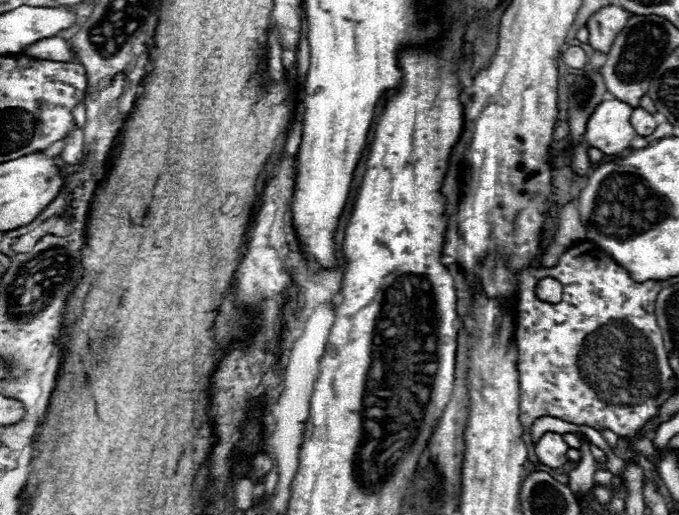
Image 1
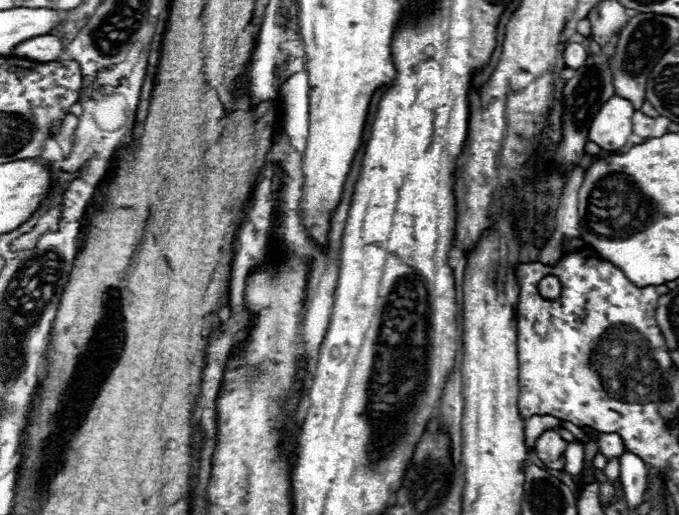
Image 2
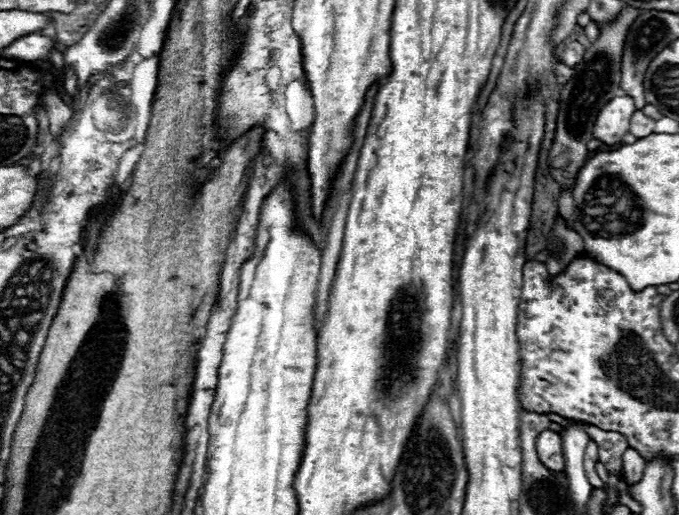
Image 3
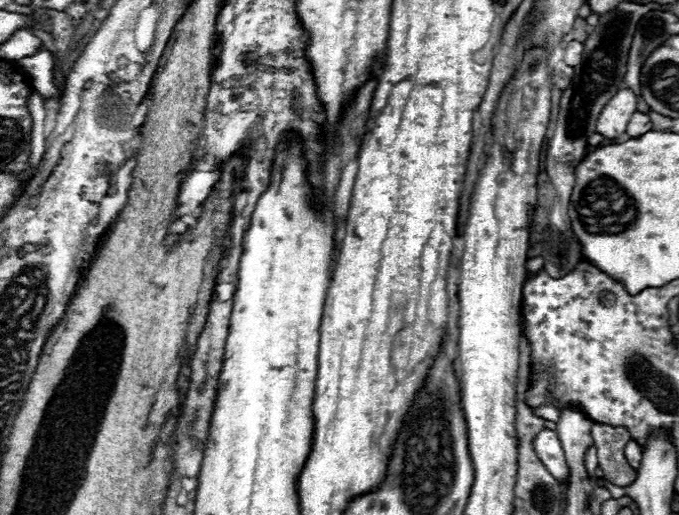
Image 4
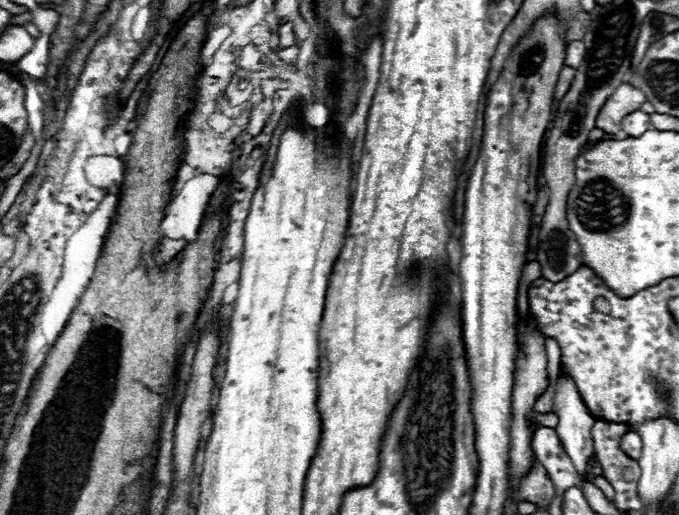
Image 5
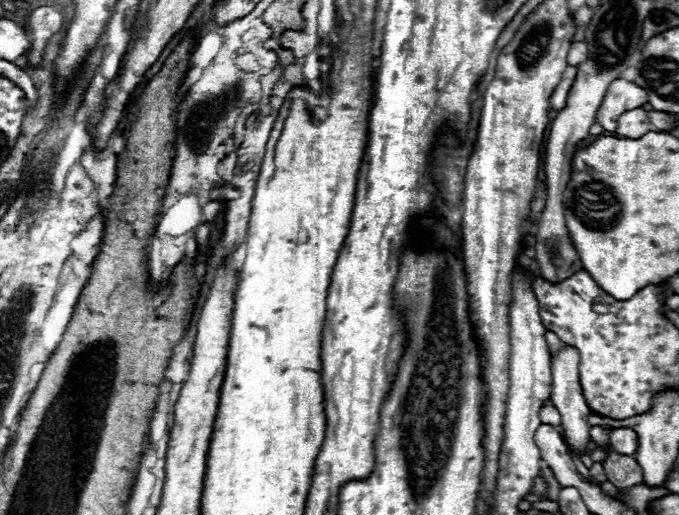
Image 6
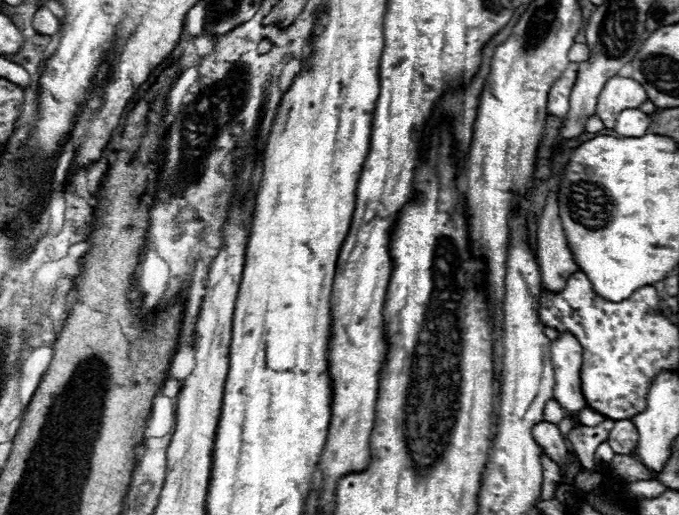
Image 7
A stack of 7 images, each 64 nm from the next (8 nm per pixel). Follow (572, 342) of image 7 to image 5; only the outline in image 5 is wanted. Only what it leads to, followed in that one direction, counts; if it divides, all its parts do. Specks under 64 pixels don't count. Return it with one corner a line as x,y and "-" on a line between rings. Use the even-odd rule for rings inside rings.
558,378
556,396
554,396
554,412
558,416
556,432
562,436
562,446
570,456
578,476
586,480
588,474
588,458
594,454
590,430
594,426
594,418
584,406
576,386
572,380

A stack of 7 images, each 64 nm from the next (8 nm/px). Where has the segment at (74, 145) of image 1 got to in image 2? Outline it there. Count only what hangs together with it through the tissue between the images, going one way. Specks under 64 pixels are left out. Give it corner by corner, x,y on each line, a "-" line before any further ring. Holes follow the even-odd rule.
68,114
68,116
64,118
62,128
60,128
58,134
54,136
54,140
56,140
56,142
60,144
60,148
62,148
64,158
72,152
72,136
74,136
74,132
76,132
76,126
78,126
78,118
76,118
74,114

